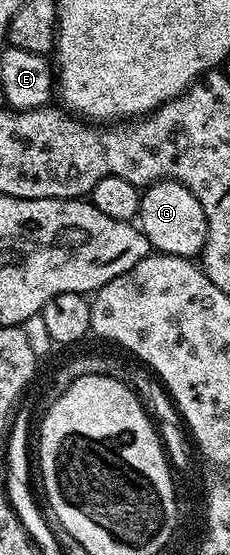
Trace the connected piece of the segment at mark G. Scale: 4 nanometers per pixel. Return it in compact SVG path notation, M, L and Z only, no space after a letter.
M162 178L148 186L149 189L141 192L136 219L141 233L149 239L150 249L172 256L196 257L205 247L207 222L203 206L199 206L195 194L191 194L191 190L187 190L187 186L183 186L178 180Z

